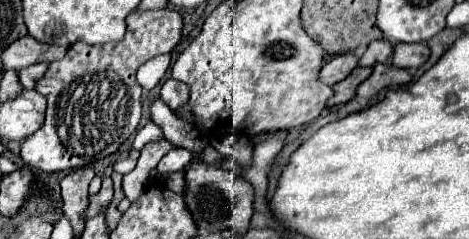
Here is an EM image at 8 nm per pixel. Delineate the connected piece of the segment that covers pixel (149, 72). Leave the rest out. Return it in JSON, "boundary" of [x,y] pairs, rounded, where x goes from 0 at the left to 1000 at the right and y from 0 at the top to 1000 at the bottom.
{"boundary":[[[339,226],[296,276],[296,318],[292,318],[296,335],[292,343],[305,360],[309,385],[318,385],[322,368],[335,360],[335,343],[352,318],[352,301],[360,285],[360,259],[365,259],[365,226]]]}

